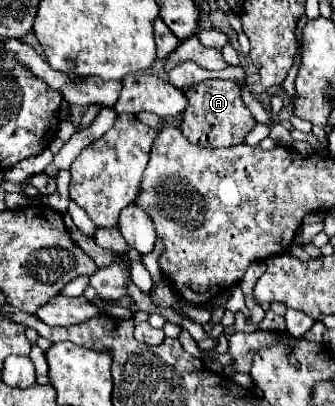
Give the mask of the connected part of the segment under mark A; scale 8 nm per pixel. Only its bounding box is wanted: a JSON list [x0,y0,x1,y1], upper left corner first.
[182,79,256,147]

